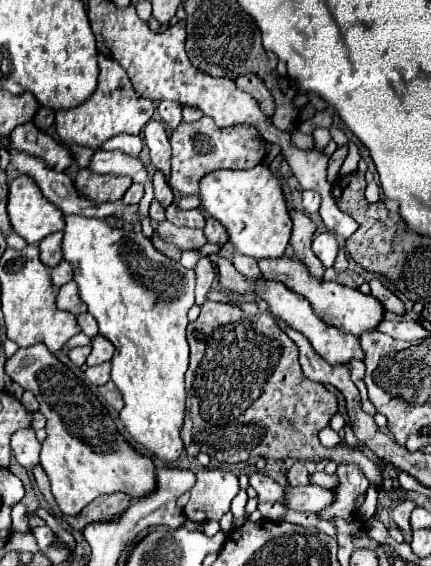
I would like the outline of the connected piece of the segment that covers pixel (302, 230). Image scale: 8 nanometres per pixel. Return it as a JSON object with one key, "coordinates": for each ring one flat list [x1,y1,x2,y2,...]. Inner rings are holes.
{"coordinates":[[290,212,292,216,292,222,294,222,294,228,292,228,292,238,290,238,290,244,294,248,294,254,298,260,302,260,302,264,308,268,308,272,318,278,318,280,324,280,324,264,314,256,310,244,312,244,312,236,314,236,314,222,300,214,300,212]]}

